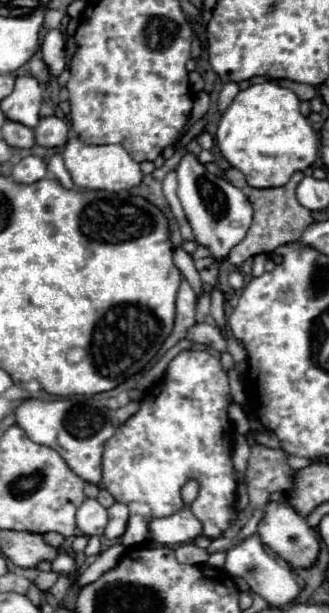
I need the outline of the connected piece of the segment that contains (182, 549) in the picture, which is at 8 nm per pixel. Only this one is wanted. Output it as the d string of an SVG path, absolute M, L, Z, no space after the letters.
M184 543L176 549L178 563L190 563L190 565L204 565L208 561L208 551L196 547L194 543Z

